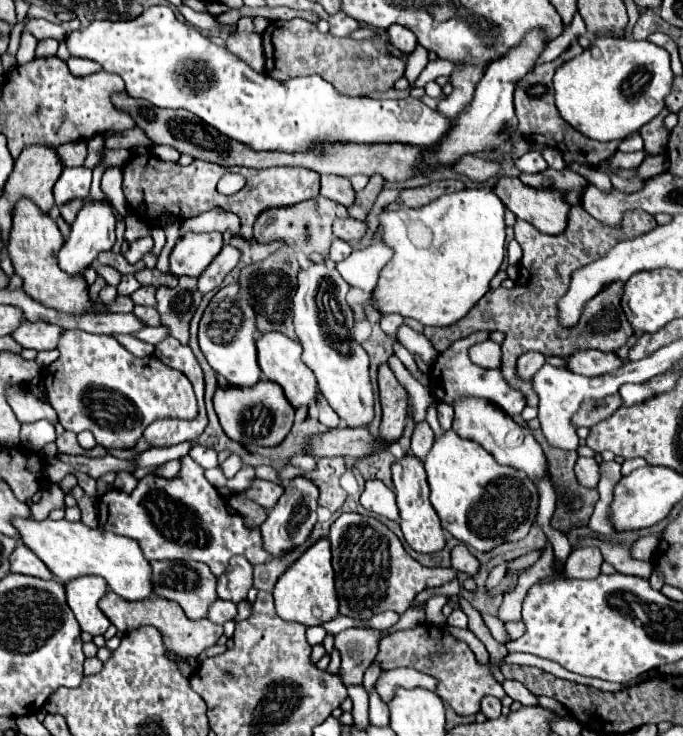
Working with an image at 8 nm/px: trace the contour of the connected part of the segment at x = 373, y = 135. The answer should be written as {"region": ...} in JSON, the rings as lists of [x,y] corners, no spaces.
{"region":[[[152,6],[148,8],[142,16],[134,18],[134,20],[126,20],[126,22],[110,22],[110,20],[94,20],[88,28],[80,28],[74,32],[68,32],[64,38],[64,44],[68,48],[68,52],[72,56],[78,58],[88,58],[98,62],[106,72],[118,74],[124,84],[126,84],[126,92],[132,98],[146,98],[150,100],[154,106],[158,108],[186,108],[190,112],[194,112],[196,116],[200,116],[202,120],[206,120],[210,126],[214,126],[218,132],[222,132],[224,136],[230,136],[232,140],[238,140],[246,146],[250,146],[252,150],[278,150],[278,152],[316,152],[316,146],[320,144],[348,144],[348,142],[364,142],[364,144],[374,144],[374,142],[404,142],[404,144],[418,144],[418,146],[438,146],[442,142],[442,138],[452,130],[452,120],[442,116],[438,110],[428,108],[424,102],[420,102],[418,98],[402,98],[402,100],[374,100],[374,98],[366,98],[366,96],[346,96],[342,92],[338,92],[330,82],[326,82],[322,76],[304,76],[304,78],[292,78],[292,80],[276,80],[268,74],[258,74],[254,72],[244,60],[240,60],[238,56],[234,56],[232,52],[228,52],[222,46],[212,44],[208,38],[204,38],[196,28],[188,28],[184,22],[180,22],[176,18],[176,14],[168,8],[168,6]]]}

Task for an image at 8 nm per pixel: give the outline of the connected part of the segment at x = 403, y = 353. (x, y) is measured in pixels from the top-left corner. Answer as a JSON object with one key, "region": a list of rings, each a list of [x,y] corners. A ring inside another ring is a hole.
{"region":[[[398,340],[394,342],[394,354],[404,362],[404,366],[406,366],[416,378],[420,378],[420,374],[418,374],[418,366],[416,366],[416,362],[414,362],[414,356],[412,356],[412,354],[410,354]]]}

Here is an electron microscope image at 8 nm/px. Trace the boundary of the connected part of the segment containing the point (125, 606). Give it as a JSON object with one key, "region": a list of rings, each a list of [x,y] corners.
{"region":[[[108,592],[102,600],[100,600],[100,608],[102,612],[106,612],[106,616],[110,618],[110,622],[120,630],[120,632],[130,632],[134,628],[140,626],[154,626],[162,632],[164,640],[166,640],[166,648],[170,648],[170,652],[184,656],[184,658],[198,658],[206,648],[214,646],[218,642],[218,638],[222,636],[222,626],[212,624],[208,618],[202,620],[190,620],[184,610],[180,608],[178,602],[166,600],[166,598],[158,598],[154,596],[154,600],[140,600],[140,602],[130,602],[130,600],[122,600],[118,594]]]}

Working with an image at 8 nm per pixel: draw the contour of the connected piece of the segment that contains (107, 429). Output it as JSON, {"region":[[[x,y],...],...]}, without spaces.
{"region":[[[72,330],[62,334],[58,350],[60,350],[58,360],[42,370],[42,382],[46,388],[48,402],[58,412],[60,424],[66,430],[72,430],[76,434],[82,430],[90,430],[96,442],[104,448],[122,448],[122,450],[132,448],[136,440],[142,436],[144,428],[154,420],[162,420],[162,418],[194,420],[194,416],[198,416],[198,402],[192,384],[182,372],[166,366],[156,356],[136,358],[114,336]]]}

